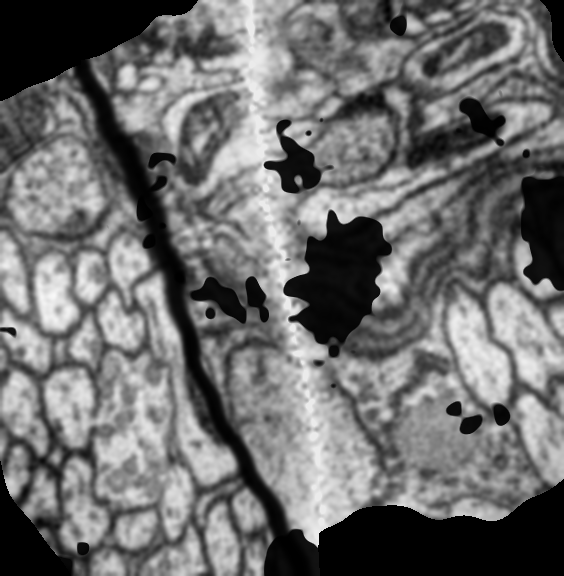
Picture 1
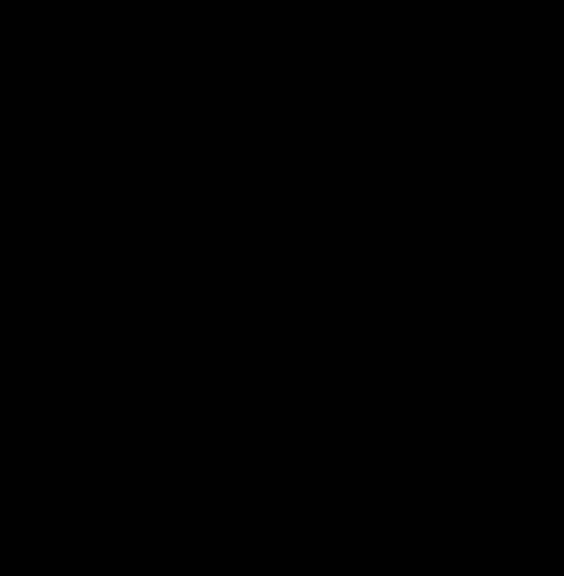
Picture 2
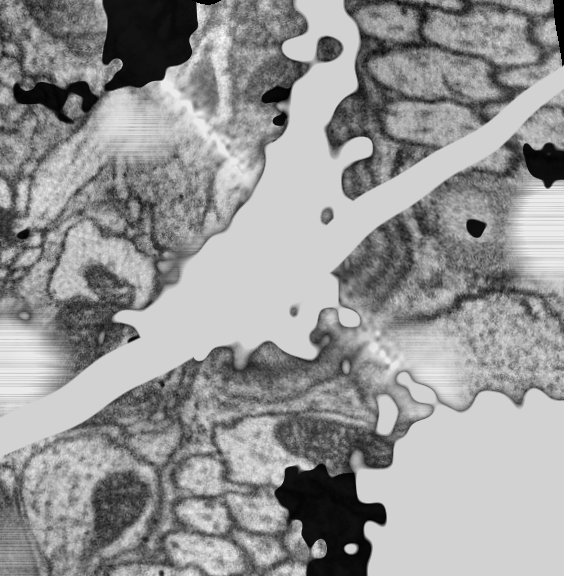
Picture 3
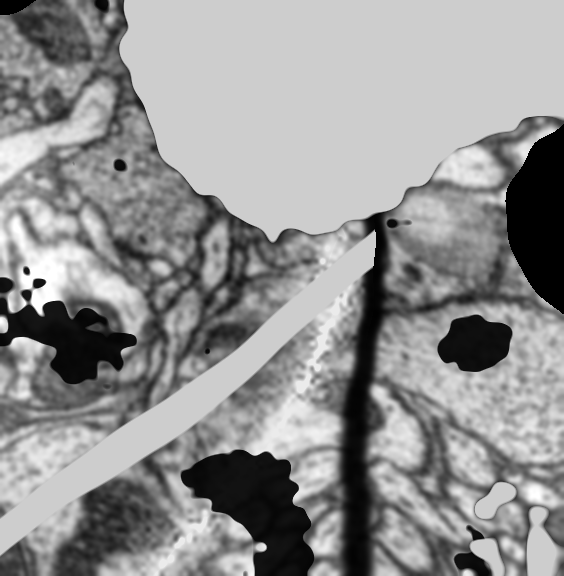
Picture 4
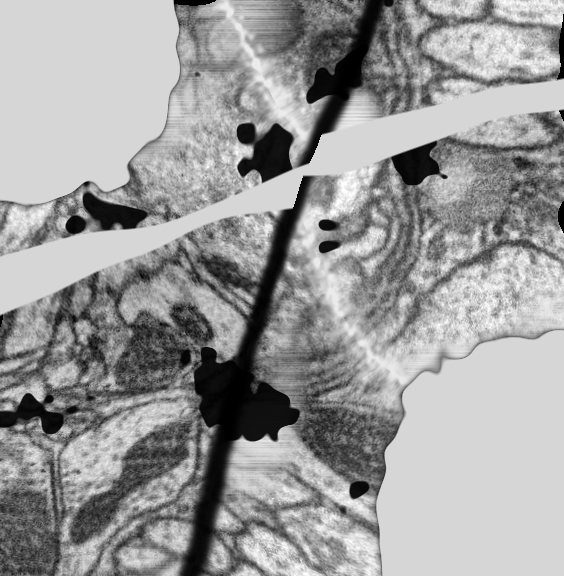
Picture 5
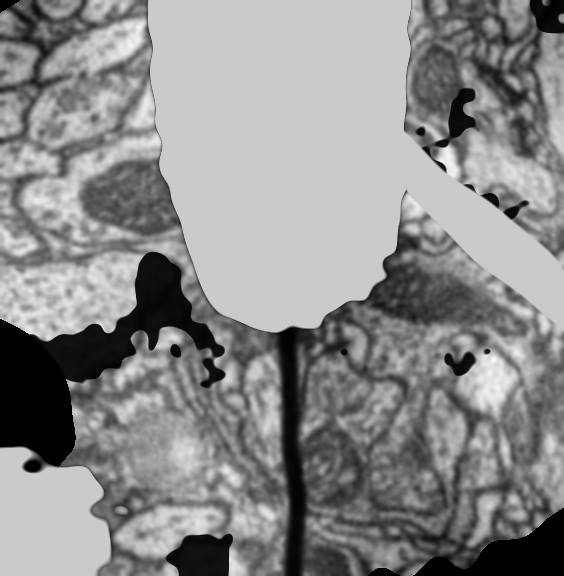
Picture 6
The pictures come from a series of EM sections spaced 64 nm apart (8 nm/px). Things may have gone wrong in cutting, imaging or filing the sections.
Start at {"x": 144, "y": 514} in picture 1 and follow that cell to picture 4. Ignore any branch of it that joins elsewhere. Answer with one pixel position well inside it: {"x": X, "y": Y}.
{"x": 403, "y": 543}

